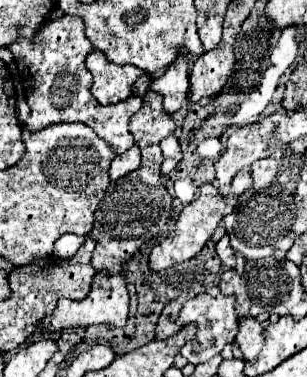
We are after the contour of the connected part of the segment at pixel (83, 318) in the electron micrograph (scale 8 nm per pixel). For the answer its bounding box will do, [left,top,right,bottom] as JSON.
[40,272,128,332]

